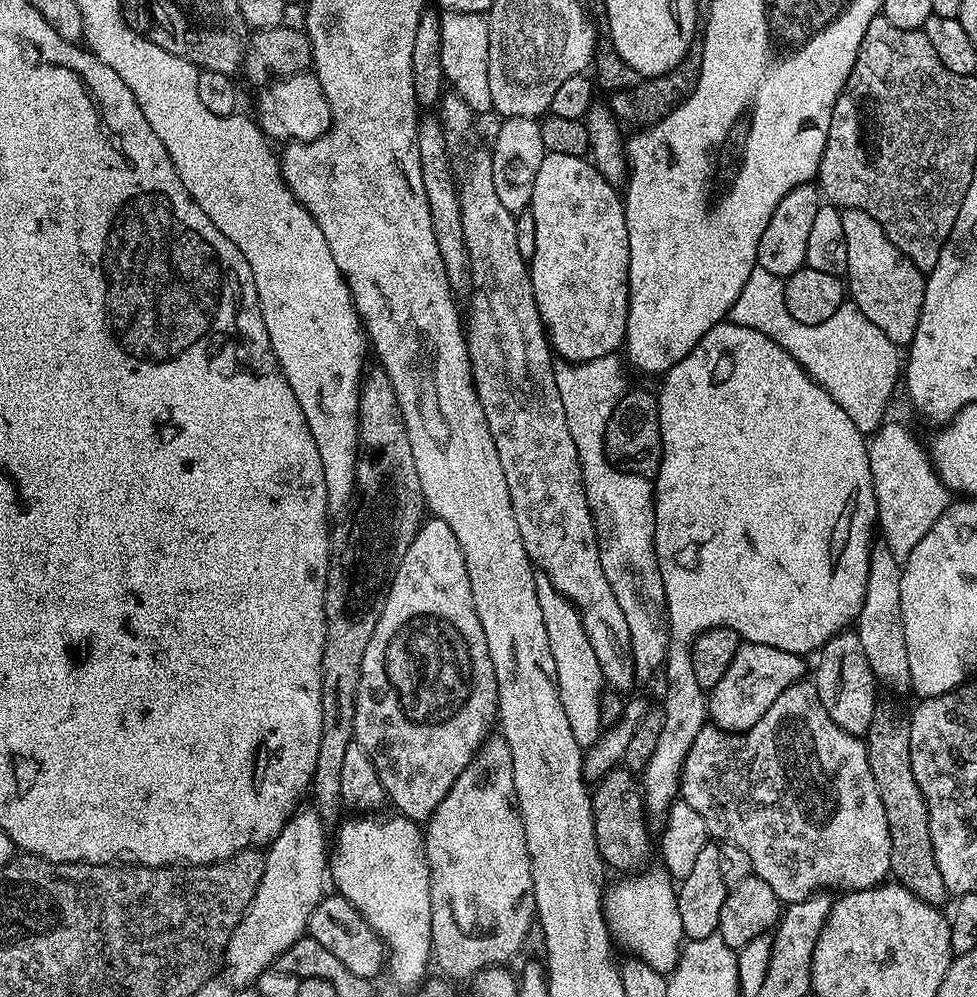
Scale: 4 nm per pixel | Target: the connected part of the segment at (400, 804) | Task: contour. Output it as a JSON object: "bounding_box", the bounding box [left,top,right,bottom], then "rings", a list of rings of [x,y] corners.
{"bounding_box":[354,519,498,822],"rings":[[[425,519],[408,544],[378,626],[374,626],[374,638],[370,638],[370,646],[366,646],[354,710],[355,743],[370,758],[385,797],[392,799],[396,807],[393,809],[399,815],[417,822],[431,818],[438,802],[442,802],[450,786],[454,786],[458,774],[466,770],[476,751],[488,739],[488,727],[491,724],[493,727],[498,720],[497,702],[494,662],[490,662],[490,646],[486,646],[486,634],[482,634],[482,622],[478,622],[462,546],[458,546],[458,538],[454,538],[454,530],[450,530],[446,522]]]}

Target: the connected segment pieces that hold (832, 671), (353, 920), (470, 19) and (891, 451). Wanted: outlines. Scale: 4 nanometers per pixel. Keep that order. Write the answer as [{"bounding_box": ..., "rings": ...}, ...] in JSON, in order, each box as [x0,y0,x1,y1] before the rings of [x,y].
[{"bounding_box":[814,630,878,737],"rings":[[[855,630],[839,632],[824,643],[823,648],[819,649],[819,656],[820,665],[816,668],[814,683],[822,706],[826,706],[826,714],[830,714],[830,718],[834,718],[838,727],[846,730],[851,736],[867,737],[878,711],[878,681],[866,658],[866,650],[862,650],[858,634]]]},{"bounding_box":[307,894,386,980],"rings":[[[325,894],[314,906],[314,914],[310,914],[307,935],[314,938],[314,942],[326,946],[346,970],[358,974],[358,978],[372,980],[379,972],[382,972],[382,965],[386,960],[386,949],[369,924],[360,917],[356,907],[347,898],[339,894]]]},{"bounding_box":[440,12,492,113],"rings":[[[444,12],[440,17],[440,33],[442,34],[442,70],[451,91],[457,92],[462,98],[462,102],[466,102],[466,106],[470,106],[472,113],[491,113],[492,99],[490,98],[488,55],[490,54],[492,31],[488,28],[487,19],[478,12]]]},{"bounding_box":[867,424,954,566],"rings":[[[884,424],[867,441],[870,458],[870,474],[874,482],[876,495],[876,515],[878,532],[882,543],[894,554],[897,562],[903,566],[910,558],[910,550],[922,542],[922,538],[948,505],[953,503],[954,496],[942,482],[932,465],[931,455],[912,437],[912,432],[904,424]]]}]

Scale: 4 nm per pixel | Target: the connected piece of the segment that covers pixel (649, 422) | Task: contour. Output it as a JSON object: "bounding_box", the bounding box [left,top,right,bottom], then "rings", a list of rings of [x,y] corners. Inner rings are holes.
{"bounding_box":[604,387,662,477],"rings":[[[633,387],[621,396],[610,422],[606,426],[604,452],[611,464],[635,476],[651,477],[660,469],[662,458],[662,430],[660,429],[660,402],[655,391]]]}

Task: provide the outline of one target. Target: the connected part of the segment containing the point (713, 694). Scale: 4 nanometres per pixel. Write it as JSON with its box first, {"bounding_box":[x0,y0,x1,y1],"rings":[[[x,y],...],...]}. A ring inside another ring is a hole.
{"bounding_box":[707,643,805,732],"rings":[[[741,643],[726,674],[722,674],[722,678],[718,678],[716,685],[707,693],[711,723],[724,732],[744,732],[754,726],[754,722],[758,722],[758,718],[774,706],[782,690],[805,679],[804,660],[799,652],[778,650],[765,644]]]}

